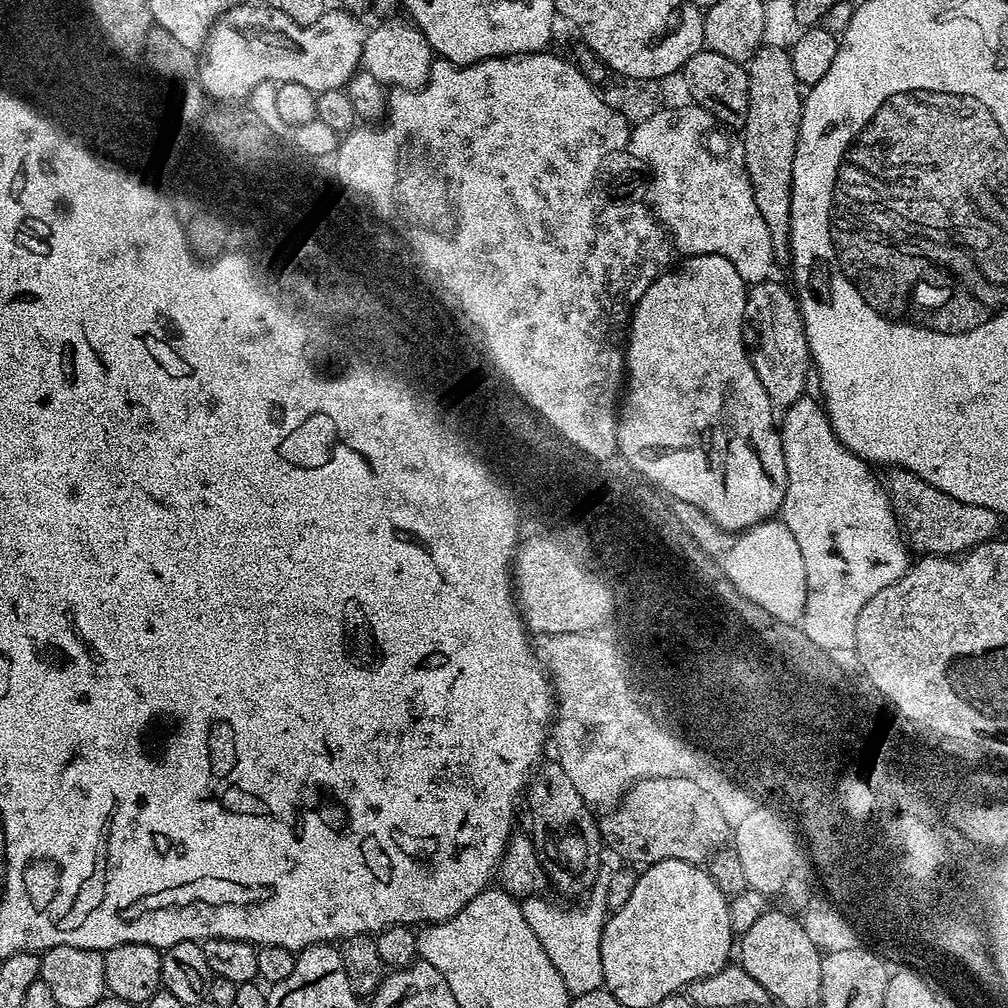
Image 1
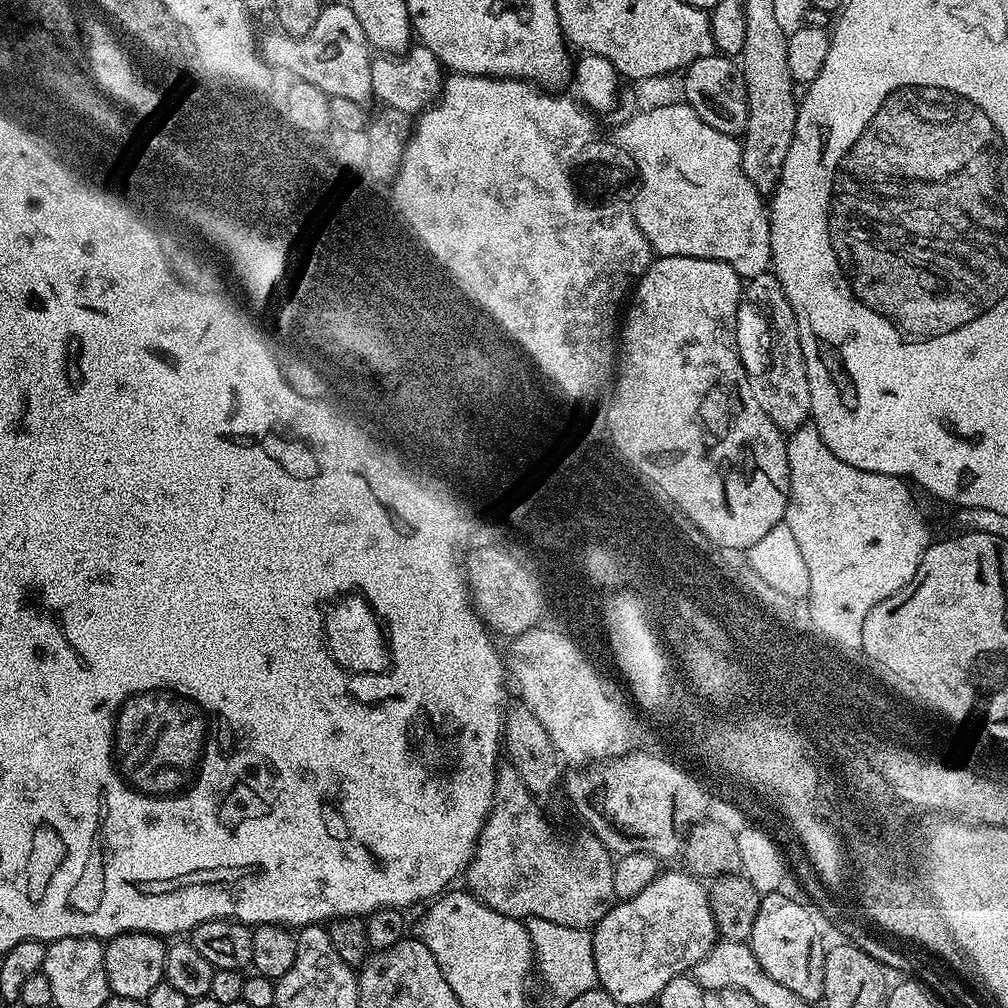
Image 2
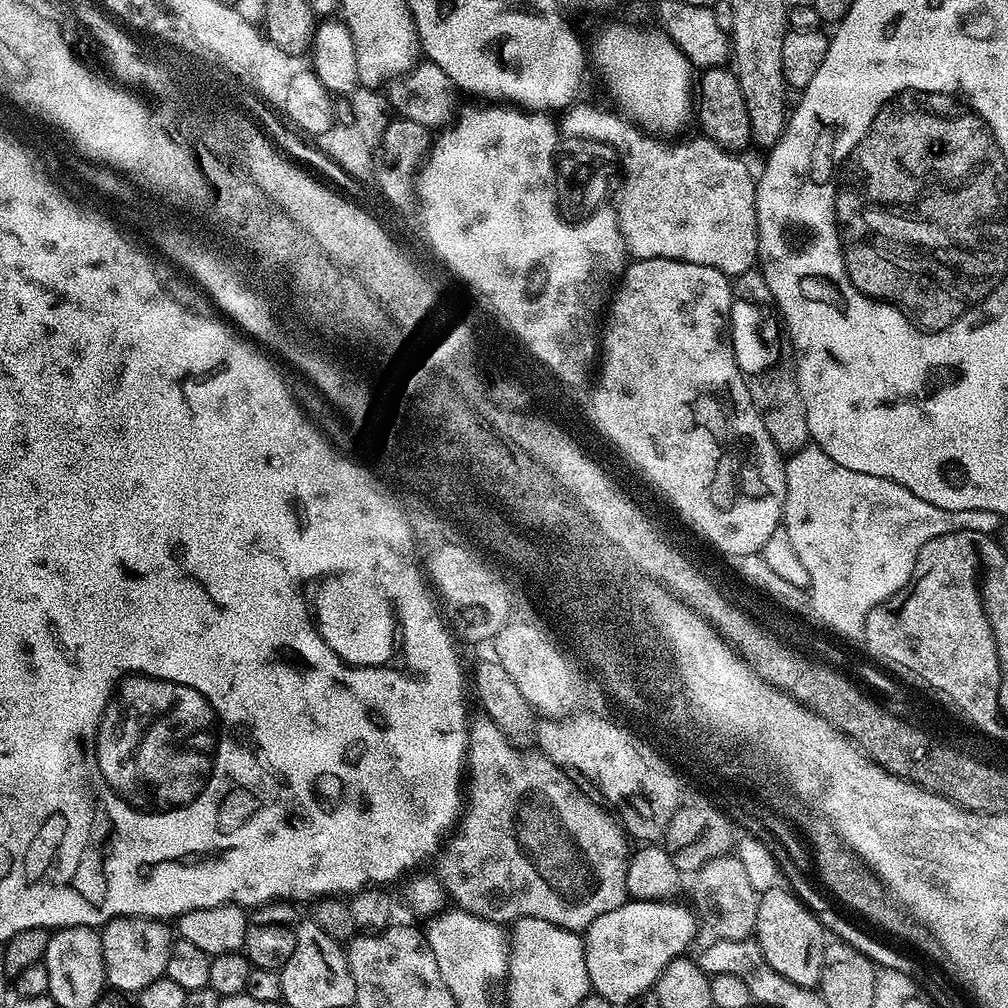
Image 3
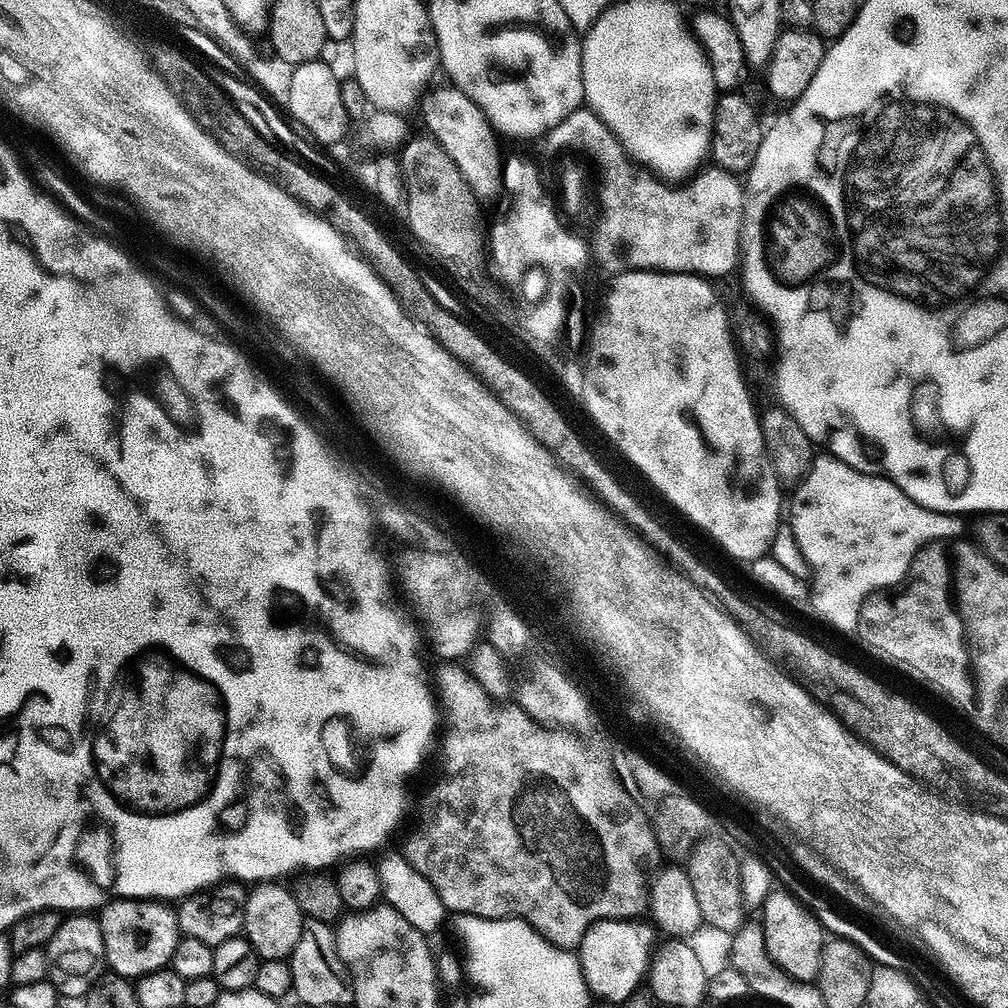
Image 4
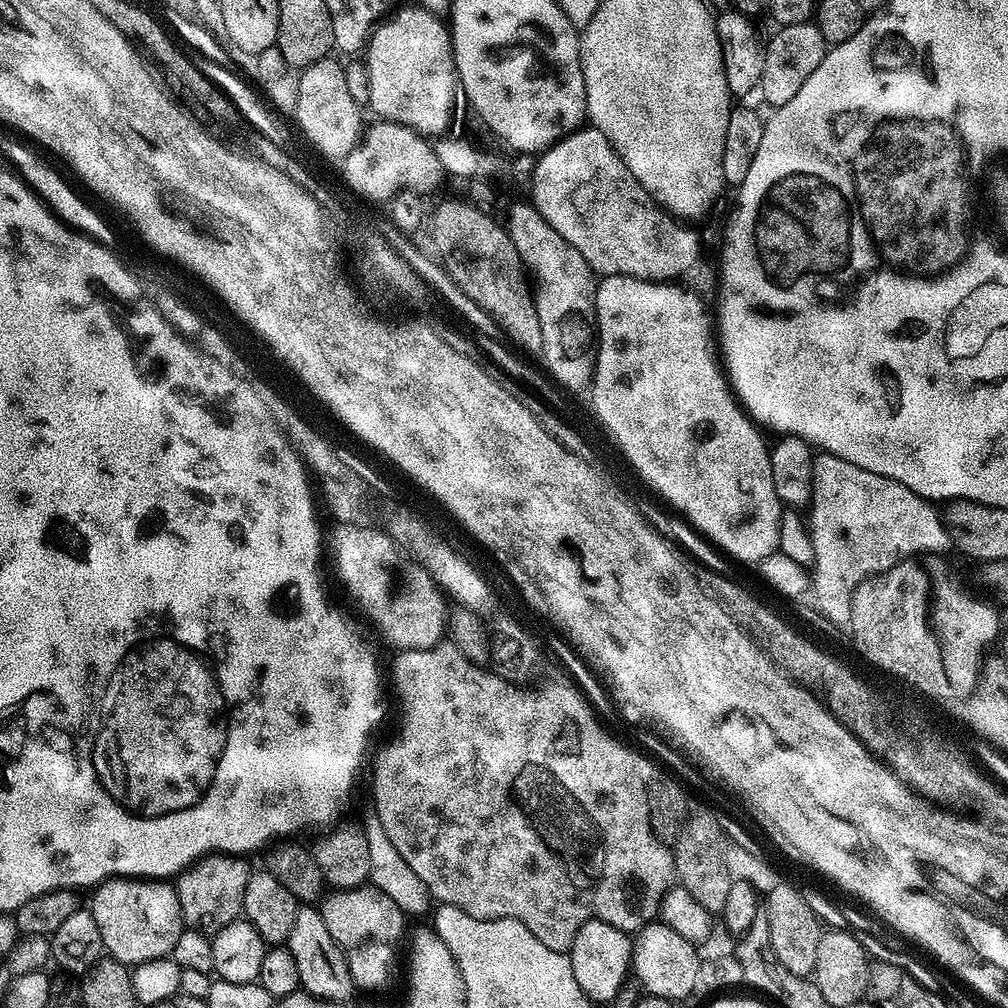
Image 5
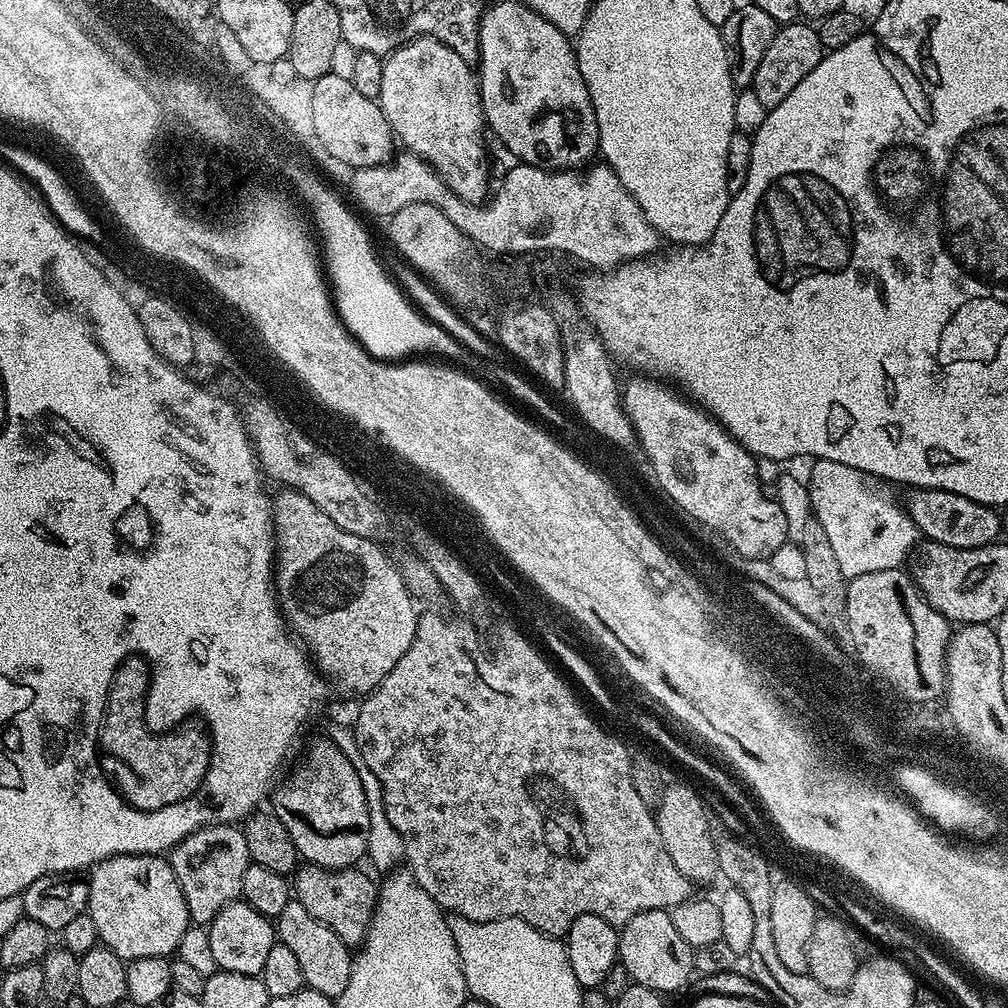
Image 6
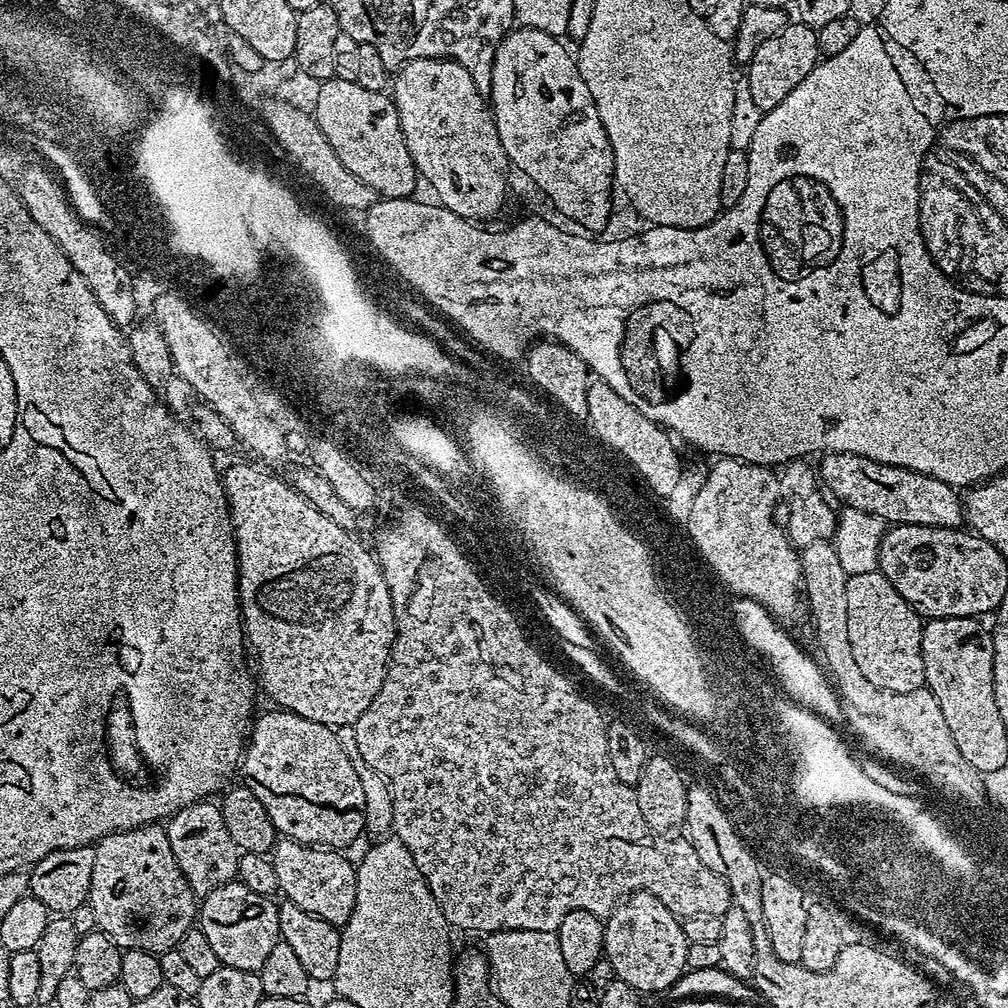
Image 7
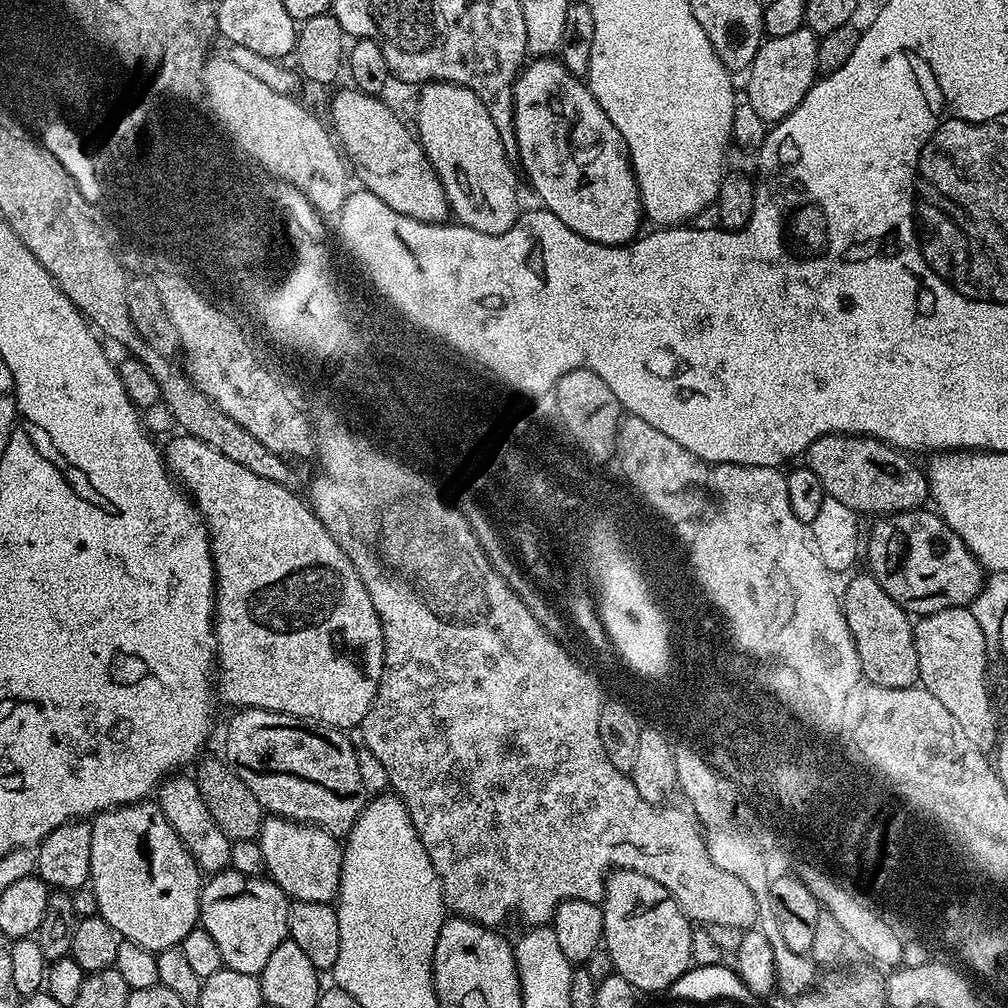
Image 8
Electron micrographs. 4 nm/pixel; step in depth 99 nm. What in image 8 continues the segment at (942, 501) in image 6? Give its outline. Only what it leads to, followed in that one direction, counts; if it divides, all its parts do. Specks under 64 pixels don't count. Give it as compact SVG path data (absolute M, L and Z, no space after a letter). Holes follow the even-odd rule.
M855 434L819 436L809 446L807 455L816 459L814 471L823 484L825 493L839 500L848 501L853 512L857 514L911 512L919 509L923 505L920 504L923 500L925 503L929 499L925 473L918 472L903 451L876 439L875 436Z

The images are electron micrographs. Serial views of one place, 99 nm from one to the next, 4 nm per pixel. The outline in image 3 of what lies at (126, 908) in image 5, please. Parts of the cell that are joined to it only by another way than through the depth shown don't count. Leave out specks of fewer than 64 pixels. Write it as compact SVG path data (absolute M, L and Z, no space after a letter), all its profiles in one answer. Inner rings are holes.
M115 916L107 925L99 929L102 950L104 951L104 979L112 984L117 993L139 994L143 988L150 986L159 976L166 973L166 962L170 958L170 950L174 943L174 932L167 928L165 921L150 916Z

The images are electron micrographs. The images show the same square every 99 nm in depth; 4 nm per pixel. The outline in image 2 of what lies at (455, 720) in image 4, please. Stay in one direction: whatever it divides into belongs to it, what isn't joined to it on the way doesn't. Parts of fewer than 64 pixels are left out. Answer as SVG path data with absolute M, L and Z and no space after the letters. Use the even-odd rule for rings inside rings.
M511 766L501 767L496 773L496 799L492 802L492 811L488 817L488 821L482 826L480 837L476 843L476 852L472 856L472 860L468 863L466 869L466 880L468 876L467 891L479 899L485 906L493 908L500 914L517 917L517 918L531 918L537 916L548 922L558 922L562 926L570 926L571 928L583 928L585 930L591 929L595 926L609 910L610 905L614 900L614 874L613 874L613 857L610 855L608 848L604 845L598 837L593 836L588 830L582 831L580 837L576 842L568 843L564 840L559 840L558 837L552 833L552 828L548 825L546 817L540 813L537 797L532 795L532 792L520 780L520 776L515 768Z

